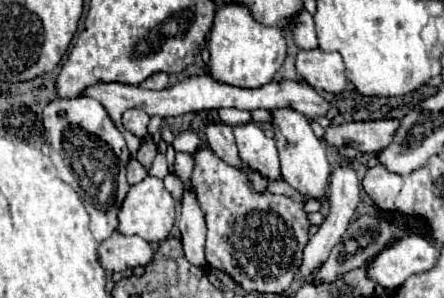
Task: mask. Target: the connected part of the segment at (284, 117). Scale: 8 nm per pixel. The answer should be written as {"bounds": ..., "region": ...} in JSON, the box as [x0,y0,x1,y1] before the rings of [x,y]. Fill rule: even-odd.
{"bounds":[271,108,329,198],"region":[[[275,108],[271,110],[271,126],[275,132],[275,142],[281,160],[281,174],[287,184],[299,190],[305,198],[321,198],[327,190],[329,178],[329,162],[325,156],[325,148],[319,138],[315,138],[309,118],[293,108]]]}

